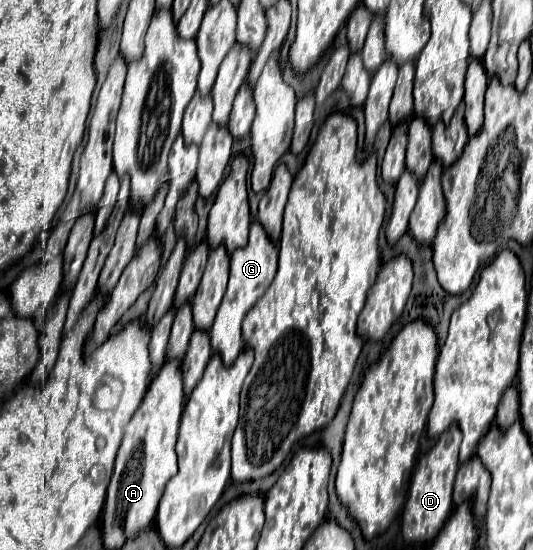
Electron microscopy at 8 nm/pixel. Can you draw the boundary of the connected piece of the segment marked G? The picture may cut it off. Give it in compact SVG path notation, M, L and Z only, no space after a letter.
M251 222L249 226L249 242L243 248L237 248L231 254L231 276L229 276L229 286L227 292L221 300L221 306L217 310L215 322L209 330L213 350L221 356L223 364L229 366L233 360L239 356L243 350L243 336L241 336L241 322L245 314L251 310L251 306L263 296L263 292L269 288L275 272L277 272L277 254L279 248L277 244L267 236L267 232L261 228L259 222Z

